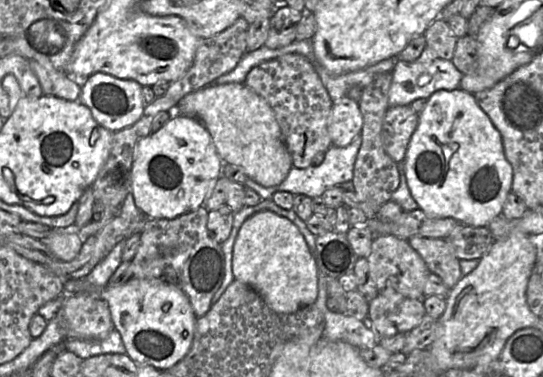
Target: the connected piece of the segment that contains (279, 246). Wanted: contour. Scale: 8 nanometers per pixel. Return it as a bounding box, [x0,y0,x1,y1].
[233,211,318,313]

